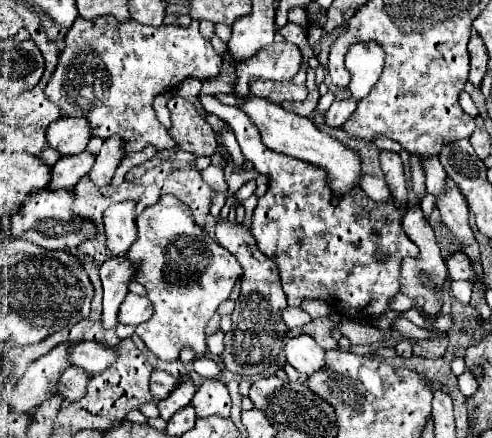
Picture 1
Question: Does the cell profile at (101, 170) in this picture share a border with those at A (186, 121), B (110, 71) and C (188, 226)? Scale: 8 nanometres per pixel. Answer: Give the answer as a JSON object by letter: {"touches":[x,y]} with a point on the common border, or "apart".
{"A":"apart","B":{"touches":[121,139]},"C":"apart"}

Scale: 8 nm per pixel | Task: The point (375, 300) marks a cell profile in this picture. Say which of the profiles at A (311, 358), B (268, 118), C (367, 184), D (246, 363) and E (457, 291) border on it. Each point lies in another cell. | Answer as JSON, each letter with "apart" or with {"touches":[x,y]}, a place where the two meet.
{"A":"apart","B":{"touches":[285,154]},"C":{"touches":[371,197]},"D":{"touches":[272,262]},"E":"apart"}

